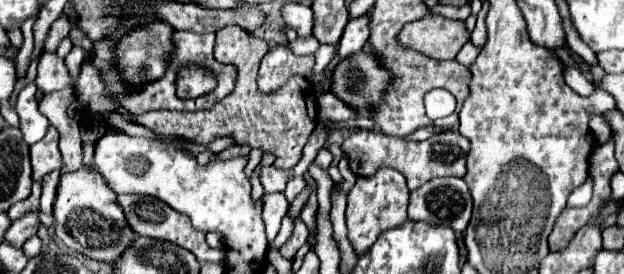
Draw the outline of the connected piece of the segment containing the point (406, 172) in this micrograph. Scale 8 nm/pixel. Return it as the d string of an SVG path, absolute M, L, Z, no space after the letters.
M375 128L373 132L369 130L353 132L343 142L343 150L349 156L349 168L353 170L355 176L373 176L379 168L393 168L405 176L409 190L413 190L437 176L463 178L465 160L469 154L469 140L465 140L465 136L461 136L459 132L441 132L423 142L413 142L413 140L385 136L381 134L381 130Z

